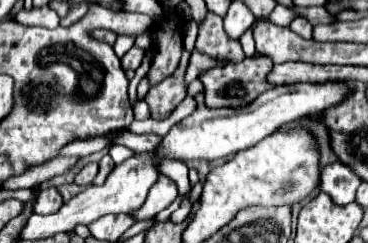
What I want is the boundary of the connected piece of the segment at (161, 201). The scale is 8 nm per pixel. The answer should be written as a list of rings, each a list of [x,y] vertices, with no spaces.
[[[165,175],[159,177],[159,181],[151,187],[149,197],[145,199],[145,203],[141,205],[141,209],[135,209],[129,213],[129,217],[141,221],[141,219],[151,219],[155,217],[159,211],[167,209],[173,201],[177,199],[177,187],[171,179],[167,179]]]

